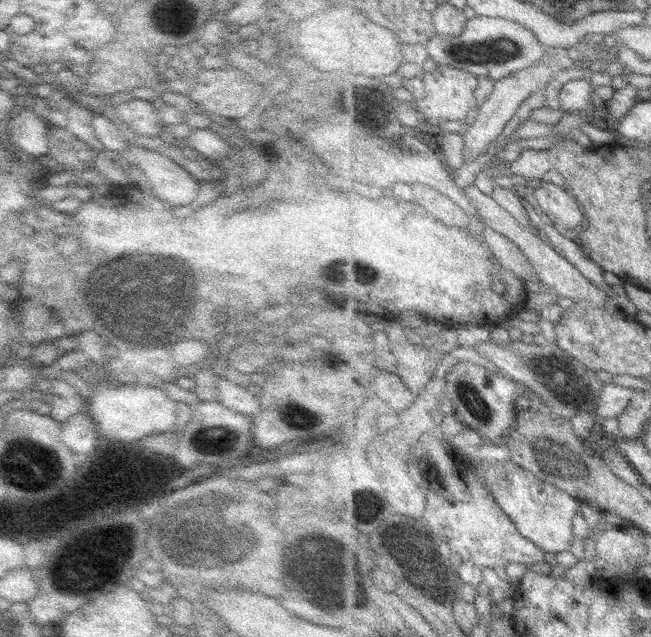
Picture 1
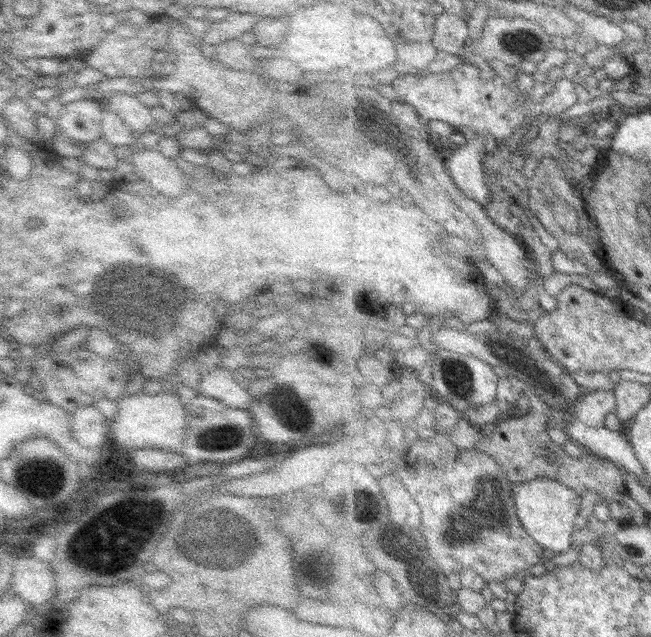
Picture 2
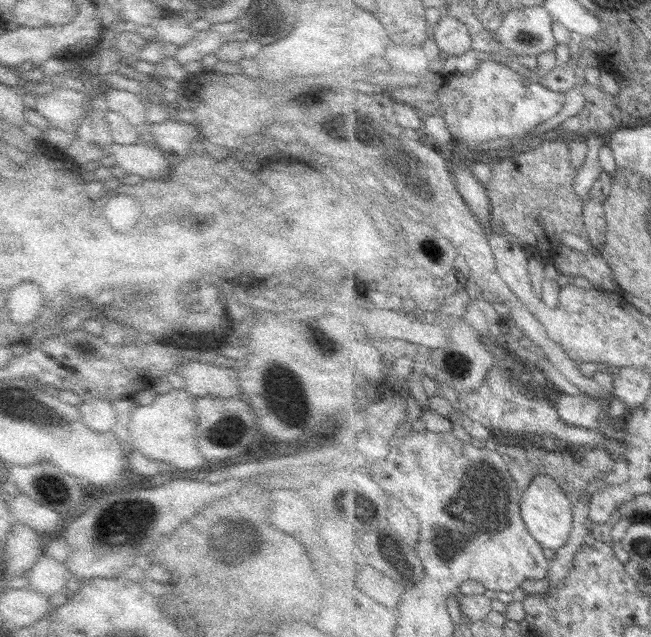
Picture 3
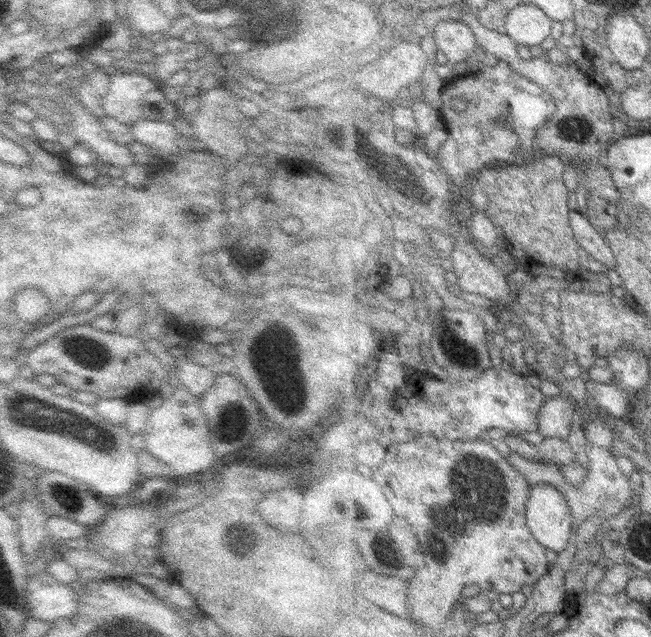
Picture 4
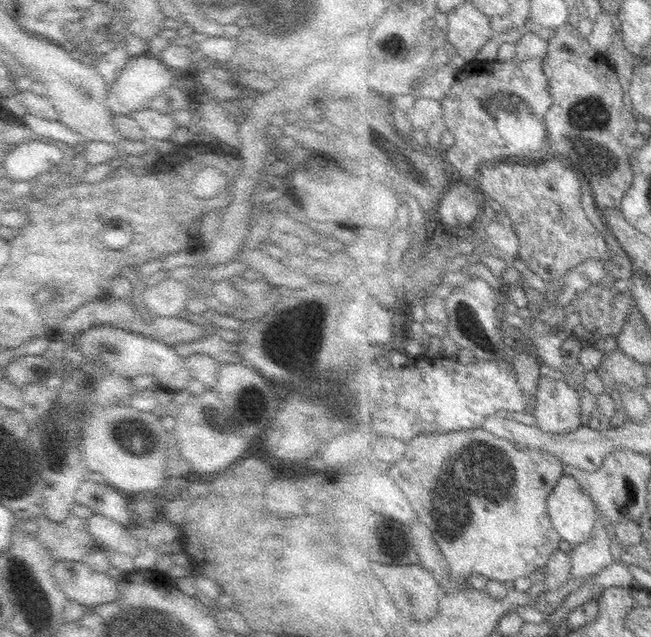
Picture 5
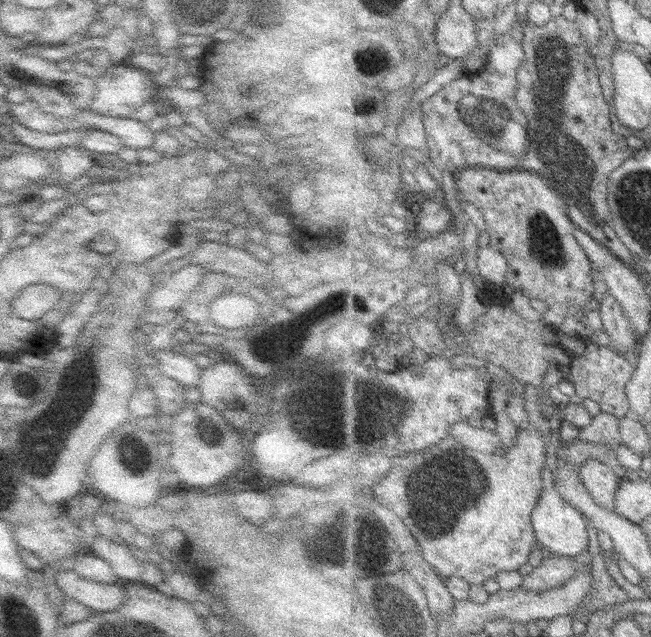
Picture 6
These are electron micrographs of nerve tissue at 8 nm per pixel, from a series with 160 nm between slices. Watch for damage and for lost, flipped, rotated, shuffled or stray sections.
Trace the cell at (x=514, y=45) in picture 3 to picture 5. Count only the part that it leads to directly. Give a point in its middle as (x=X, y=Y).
(x=549, y=11)

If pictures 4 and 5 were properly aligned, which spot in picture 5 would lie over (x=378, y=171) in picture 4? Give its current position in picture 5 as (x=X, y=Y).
(x=394, y=162)

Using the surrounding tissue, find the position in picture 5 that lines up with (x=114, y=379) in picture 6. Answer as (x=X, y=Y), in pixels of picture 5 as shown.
(x=130, y=371)

